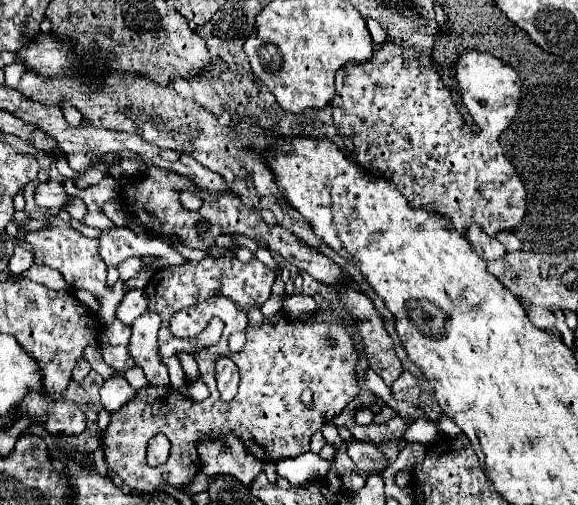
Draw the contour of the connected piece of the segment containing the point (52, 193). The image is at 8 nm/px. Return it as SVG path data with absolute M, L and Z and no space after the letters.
M58 181L40 183L34 197L36 197L38 207L46 207L46 209L60 209L70 201L70 195L66 193L64 185Z

